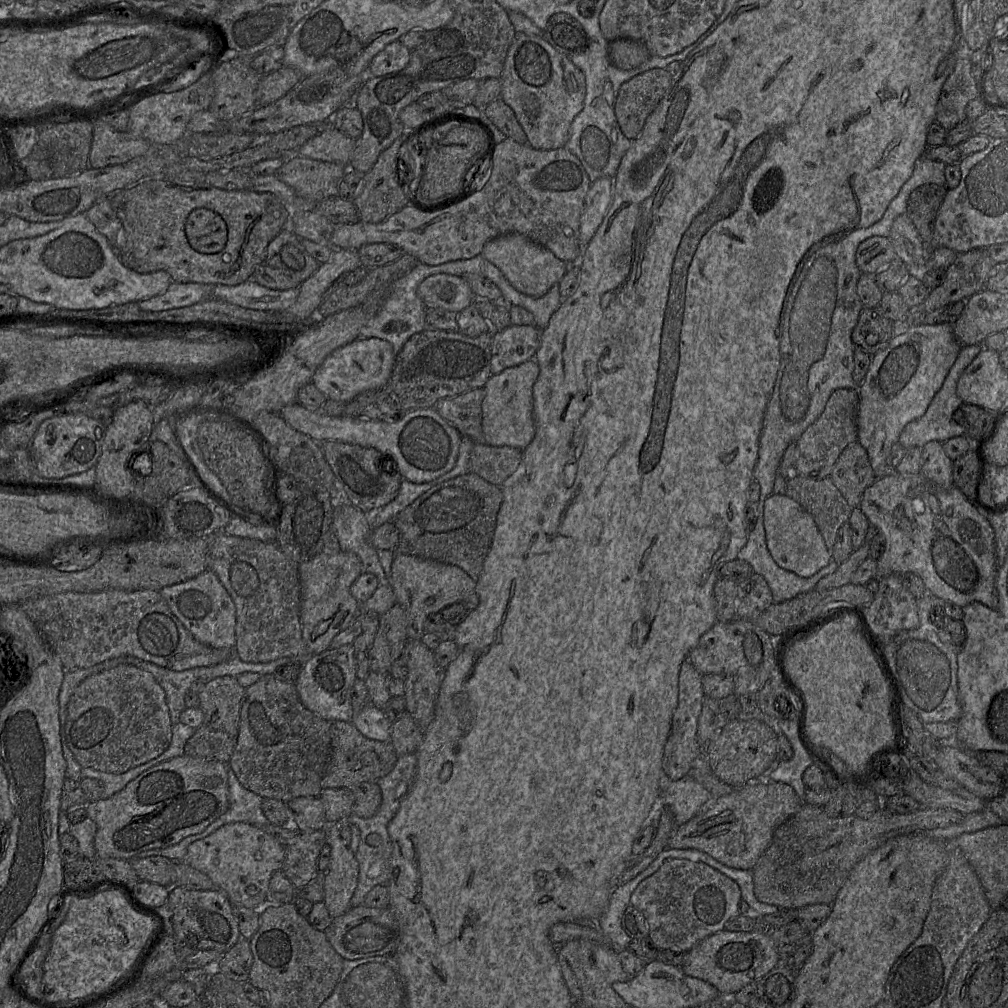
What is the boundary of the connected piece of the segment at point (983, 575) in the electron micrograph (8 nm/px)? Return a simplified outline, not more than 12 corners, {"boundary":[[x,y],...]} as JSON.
{"boundary":[[891,471],[859,508],[876,581],[997,608],[994,530],[955,485]]}

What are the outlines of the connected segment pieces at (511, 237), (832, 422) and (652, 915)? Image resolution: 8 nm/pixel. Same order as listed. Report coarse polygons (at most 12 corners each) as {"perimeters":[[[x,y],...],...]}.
{"perimeters":[[[517,233],[481,254],[532,297],[559,284],[568,264]],[[859,390],[833,391],[797,440],[795,473],[832,473],[858,441]],[[664,863],[630,905],[655,948],[686,953],[740,915],[735,881]]]}

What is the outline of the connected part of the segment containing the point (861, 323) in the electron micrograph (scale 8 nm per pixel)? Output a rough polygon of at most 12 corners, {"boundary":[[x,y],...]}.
{"boundary":[[879,305],[863,307],[851,335],[875,355],[889,345],[896,325]]}

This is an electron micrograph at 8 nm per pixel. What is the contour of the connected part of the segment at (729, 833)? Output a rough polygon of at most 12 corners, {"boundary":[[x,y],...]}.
{"boundary":[[783,782],[745,784],[675,829],[667,848],[753,870],[802,806]]}

